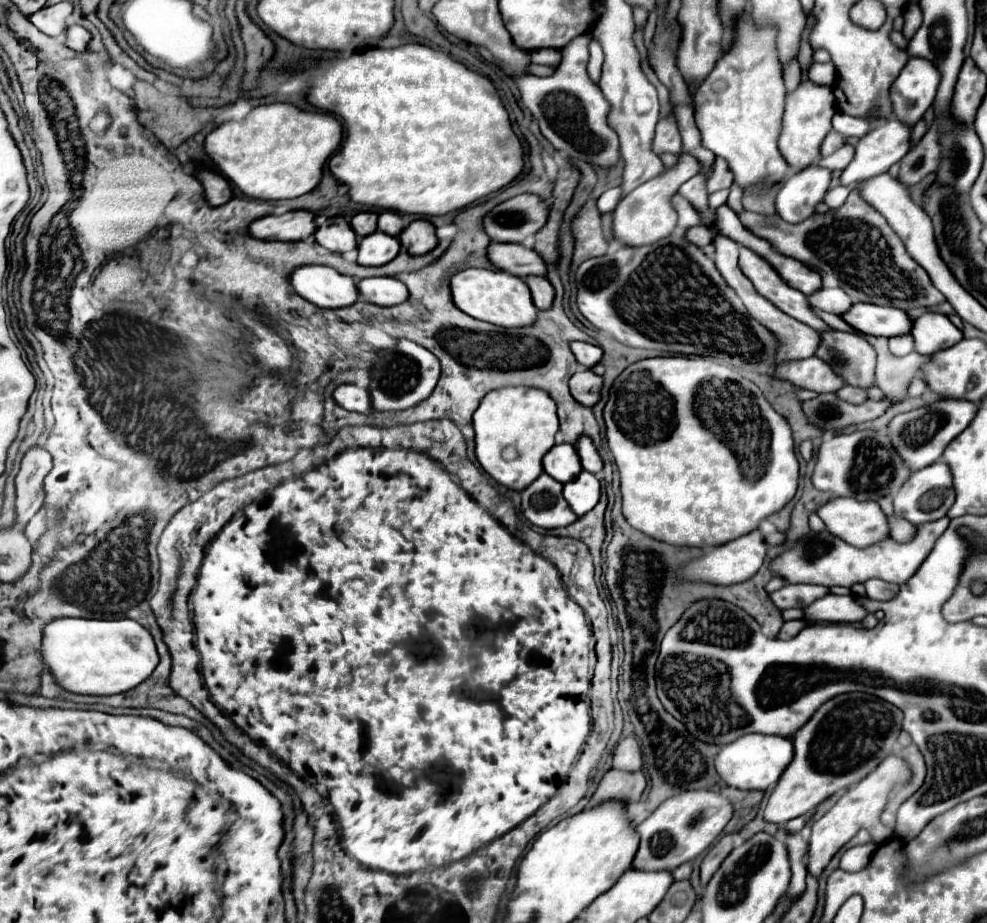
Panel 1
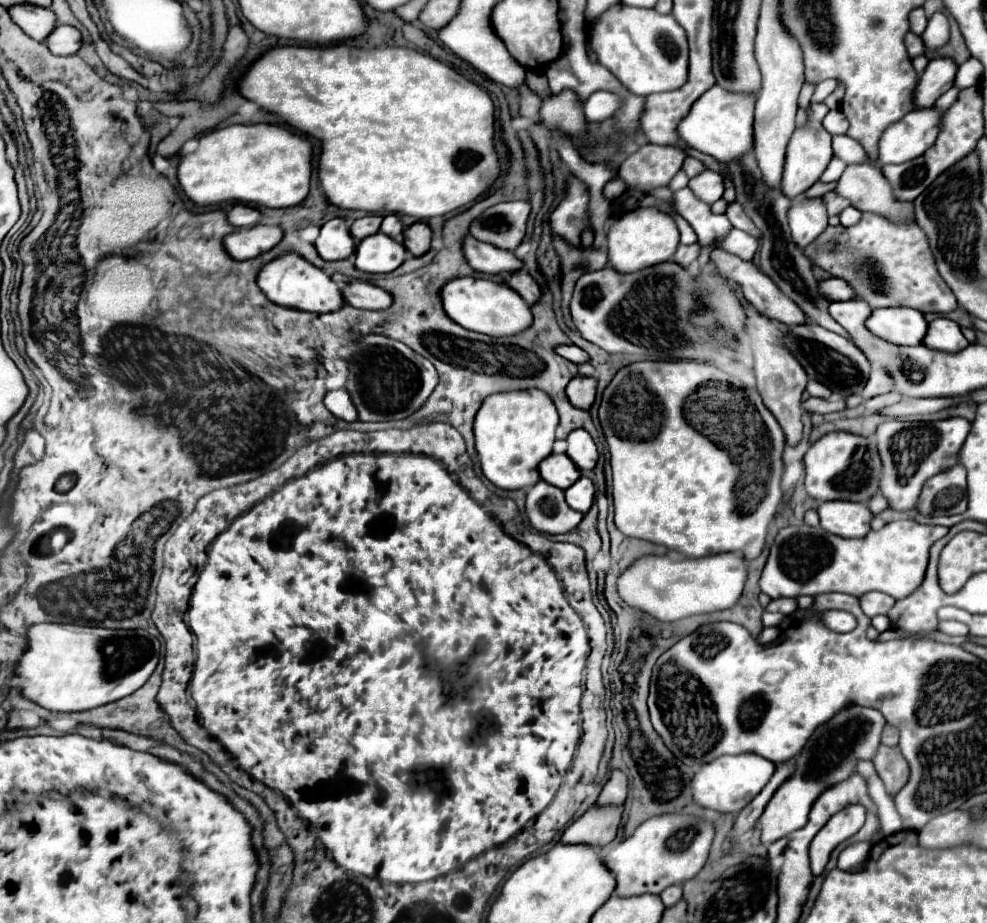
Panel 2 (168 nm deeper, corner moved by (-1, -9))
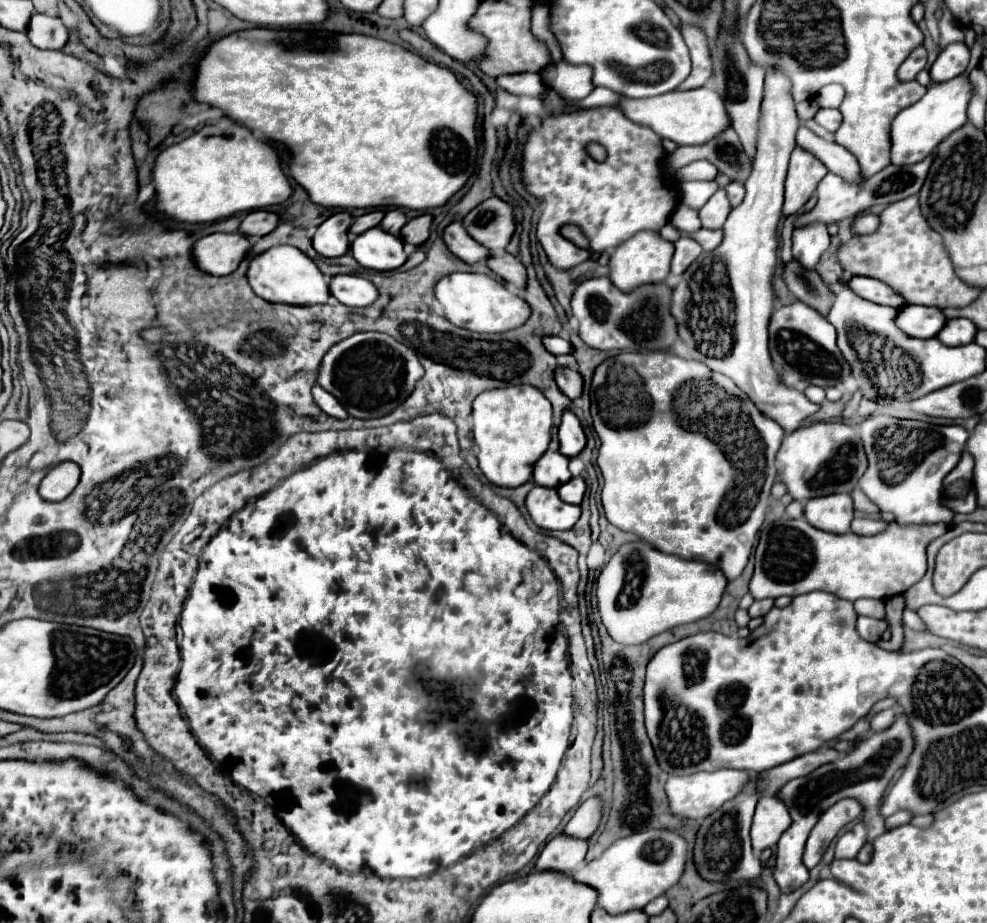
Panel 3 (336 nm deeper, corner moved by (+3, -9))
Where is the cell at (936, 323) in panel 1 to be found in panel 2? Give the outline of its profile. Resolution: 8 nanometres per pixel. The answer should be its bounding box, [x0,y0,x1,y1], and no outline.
[922,317,968,353]

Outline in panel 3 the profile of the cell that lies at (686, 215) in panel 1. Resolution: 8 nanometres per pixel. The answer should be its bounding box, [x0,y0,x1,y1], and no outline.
[540,59,594,101]

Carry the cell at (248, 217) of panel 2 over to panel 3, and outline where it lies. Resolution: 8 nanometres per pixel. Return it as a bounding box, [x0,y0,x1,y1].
[240,211,280,235]

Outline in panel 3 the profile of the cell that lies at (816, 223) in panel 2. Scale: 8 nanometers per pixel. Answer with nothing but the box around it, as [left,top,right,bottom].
[792,223,830,271]

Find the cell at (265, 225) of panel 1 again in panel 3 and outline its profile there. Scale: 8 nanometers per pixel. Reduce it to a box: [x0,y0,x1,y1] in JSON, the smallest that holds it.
[192,233,250,277]

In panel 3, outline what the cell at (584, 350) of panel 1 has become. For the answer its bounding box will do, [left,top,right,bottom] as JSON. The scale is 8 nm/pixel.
[542,335,572,355]

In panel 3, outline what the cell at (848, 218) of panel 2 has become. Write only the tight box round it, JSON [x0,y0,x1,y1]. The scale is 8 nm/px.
[854,215,880,235]

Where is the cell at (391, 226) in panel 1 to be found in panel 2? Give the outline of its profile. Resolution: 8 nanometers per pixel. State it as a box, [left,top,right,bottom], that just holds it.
[380,215,404,239]

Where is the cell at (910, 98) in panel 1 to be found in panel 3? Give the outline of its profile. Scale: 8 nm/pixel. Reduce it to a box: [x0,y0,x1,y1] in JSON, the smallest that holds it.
[930,43,970,83]

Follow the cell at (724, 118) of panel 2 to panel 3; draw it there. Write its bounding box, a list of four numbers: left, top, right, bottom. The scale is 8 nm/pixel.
[618,87,730,145]

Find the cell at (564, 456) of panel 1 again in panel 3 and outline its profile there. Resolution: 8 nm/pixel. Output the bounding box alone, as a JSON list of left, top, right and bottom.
[534,451,570,489]

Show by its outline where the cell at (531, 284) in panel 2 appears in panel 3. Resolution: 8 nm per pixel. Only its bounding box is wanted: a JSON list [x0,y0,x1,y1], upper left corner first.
[486,253,526,287]

